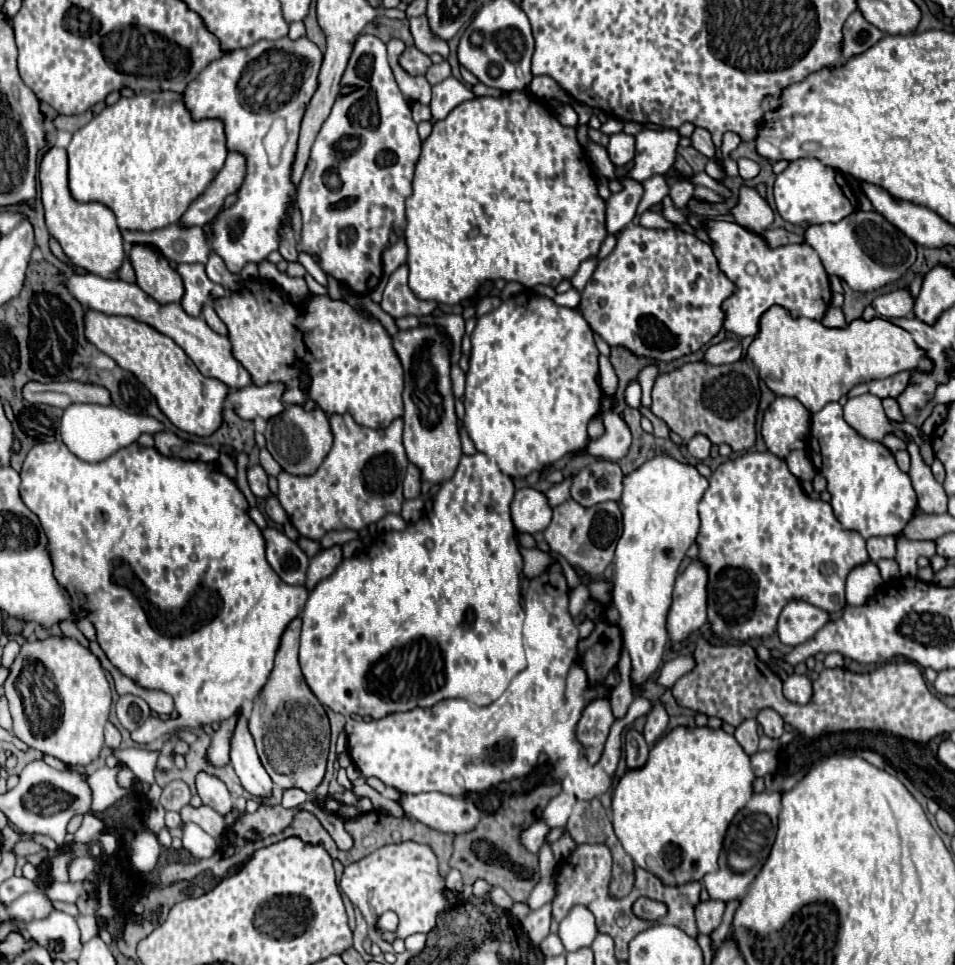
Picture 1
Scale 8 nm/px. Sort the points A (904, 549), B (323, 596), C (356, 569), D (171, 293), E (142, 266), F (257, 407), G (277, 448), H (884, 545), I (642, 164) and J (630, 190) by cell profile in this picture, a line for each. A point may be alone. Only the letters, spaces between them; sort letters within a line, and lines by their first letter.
A
B C
D E
F
G
H
I
J

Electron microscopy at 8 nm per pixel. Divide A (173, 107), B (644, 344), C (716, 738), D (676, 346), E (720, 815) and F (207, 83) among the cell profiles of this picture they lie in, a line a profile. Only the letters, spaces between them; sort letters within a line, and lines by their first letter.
A
B D
C E
F

